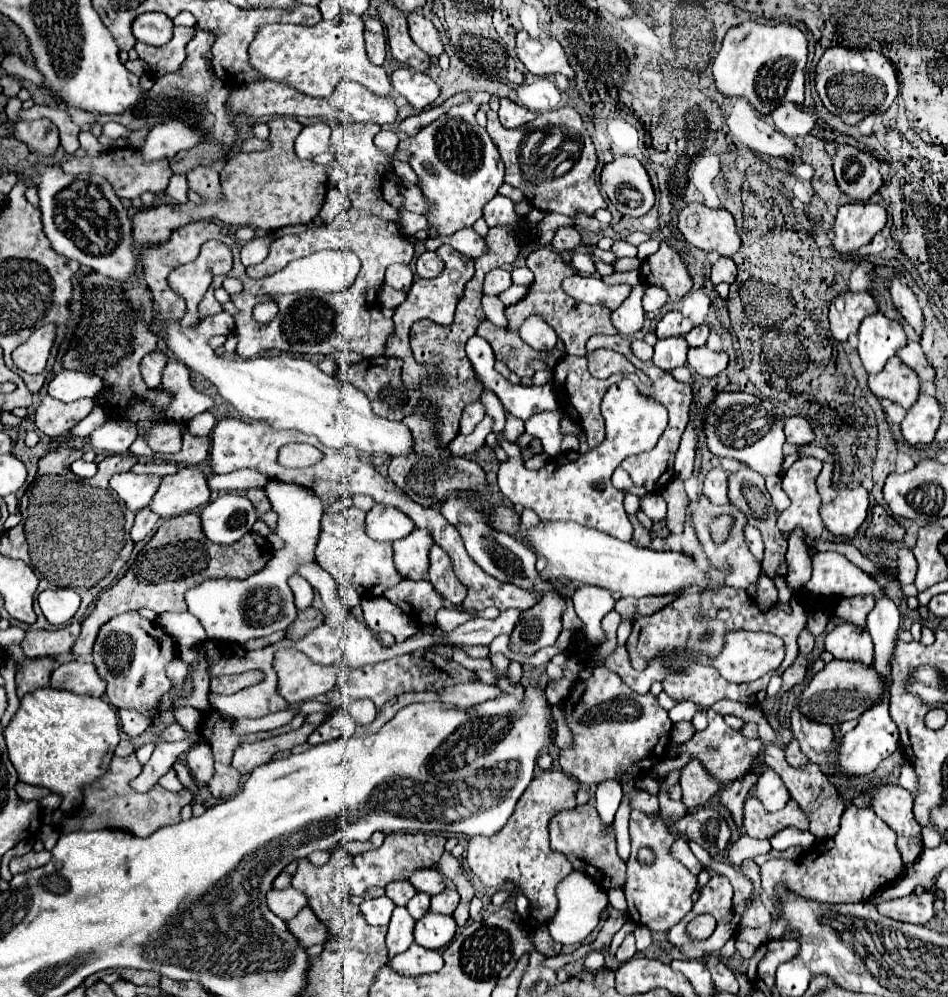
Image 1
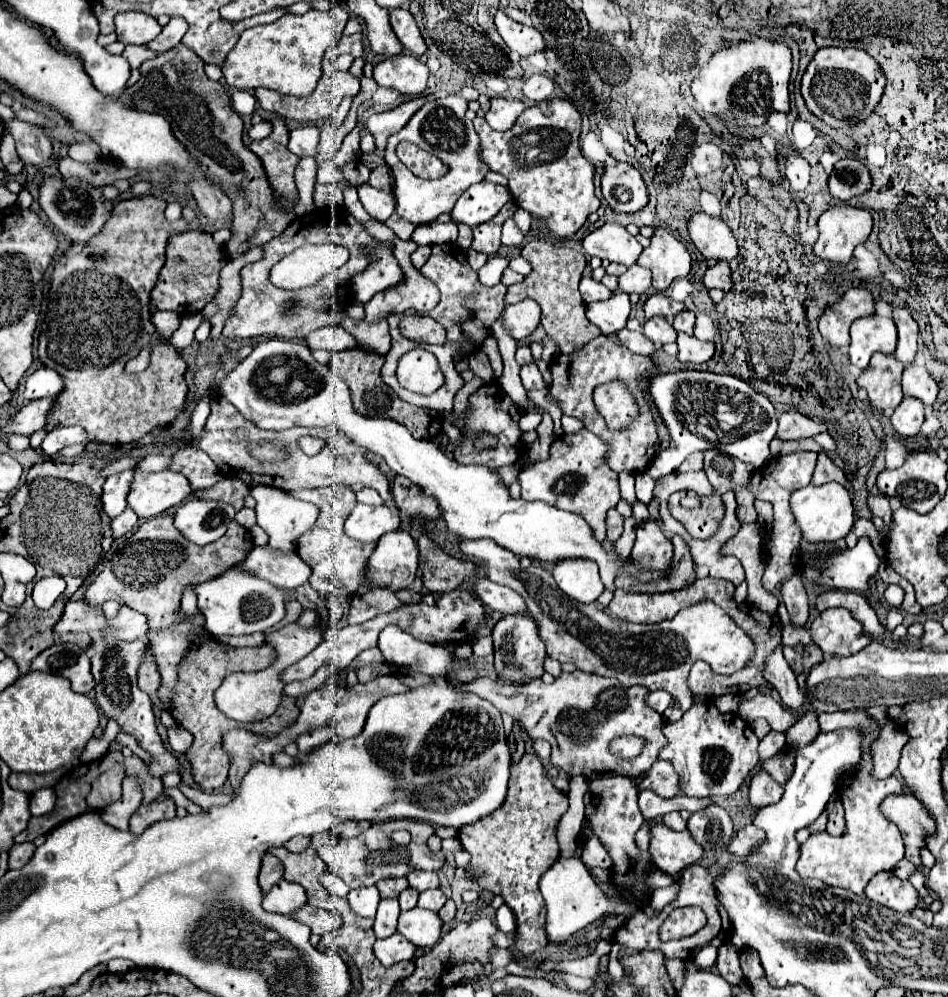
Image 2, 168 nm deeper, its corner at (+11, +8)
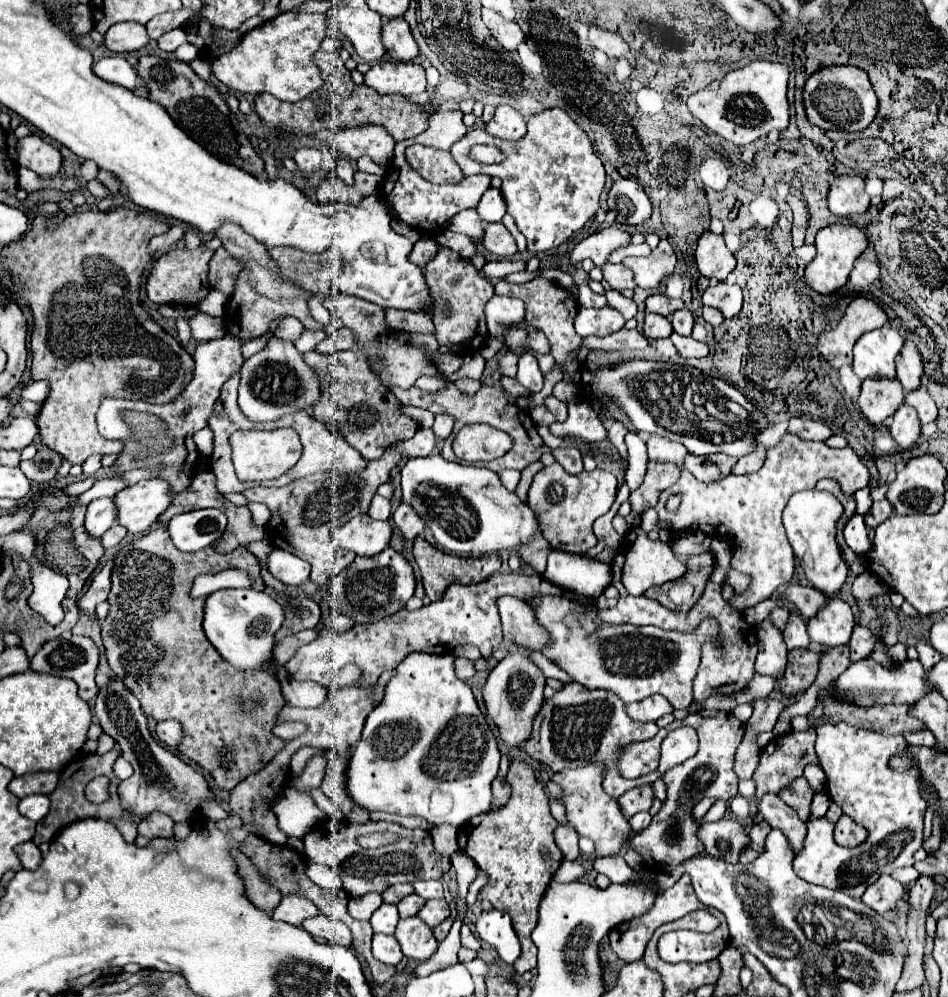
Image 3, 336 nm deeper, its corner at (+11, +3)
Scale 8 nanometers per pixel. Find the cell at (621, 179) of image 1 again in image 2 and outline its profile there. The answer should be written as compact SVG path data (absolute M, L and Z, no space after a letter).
M619 162L617 166L605 170L601 178L601 188L607 204L615 212L633 214L645 208L649 202L647 188L639 170L625 162Z

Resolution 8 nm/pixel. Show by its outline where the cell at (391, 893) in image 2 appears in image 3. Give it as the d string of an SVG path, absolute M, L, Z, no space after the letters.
M399 883L399 885L391 885L387 887L387 891L383 891L383 903L399 903L405 895L413 893L413 885L409 883Z

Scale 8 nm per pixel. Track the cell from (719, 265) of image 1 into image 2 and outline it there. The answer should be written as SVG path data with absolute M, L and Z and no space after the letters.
M717 262L715 266L707 268L705 278L703 278L705 286L711 288L719 288L723 292L729 292L733 288L733 278L731 278L731 268L727 262Z

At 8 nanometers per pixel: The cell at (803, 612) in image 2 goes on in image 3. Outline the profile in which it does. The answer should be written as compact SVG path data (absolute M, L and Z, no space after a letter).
M795 611L789 613L789 621L787 627L783 631L783 639L787 643L787 649L795 649L795 647L809 647L809 635L807 635L807 625L803 621L803 617Z

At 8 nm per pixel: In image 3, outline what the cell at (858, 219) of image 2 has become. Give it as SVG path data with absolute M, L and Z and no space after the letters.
M827 225L827 227L823 227L815 237L817 255L805 269L807 285L819 293L833 293L835 289L843 287L847 283L847 277L853 269L855 259L865 251L867 243L869 241L867 241L865 231L855 225Z

